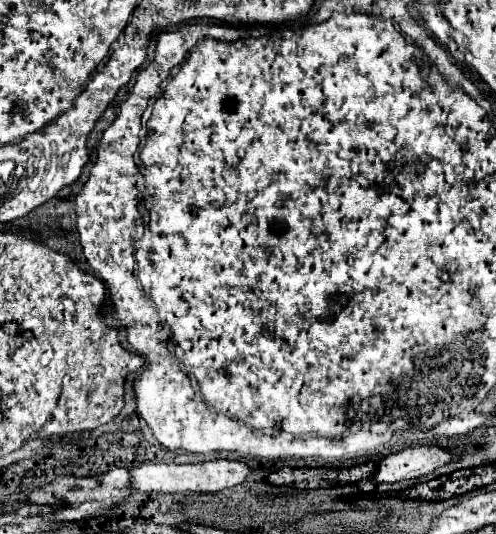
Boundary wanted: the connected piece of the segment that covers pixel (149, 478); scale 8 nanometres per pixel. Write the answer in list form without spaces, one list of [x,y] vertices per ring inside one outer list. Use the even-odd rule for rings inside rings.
[[[214,459],[208,463],[196,463],[196,465],[164,465],[164,463],[146,463],[140,467],[134,467],[130,471],[132,487],[140,493],[158,491],[158,493],[212,493],[222,491],[226,487],[234,487],[244,483],[252,469],[246,463],[240,461],[228,461],[228,459]]]

